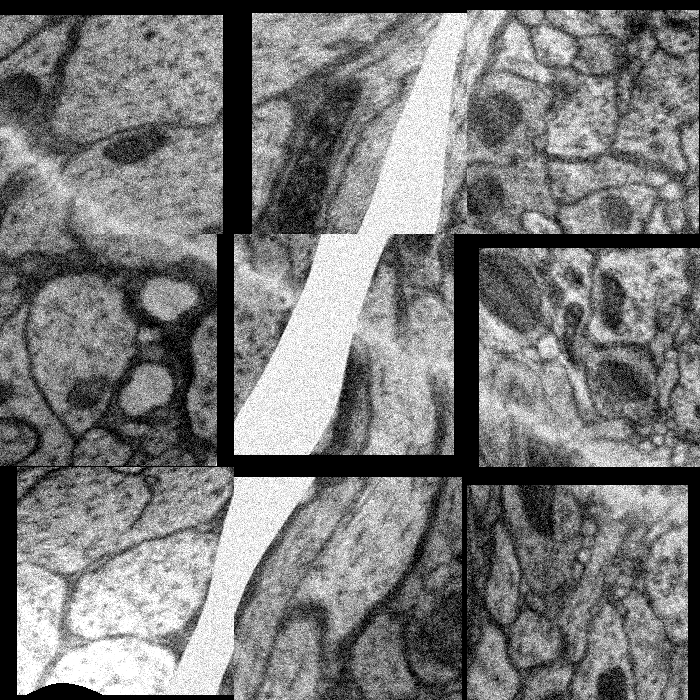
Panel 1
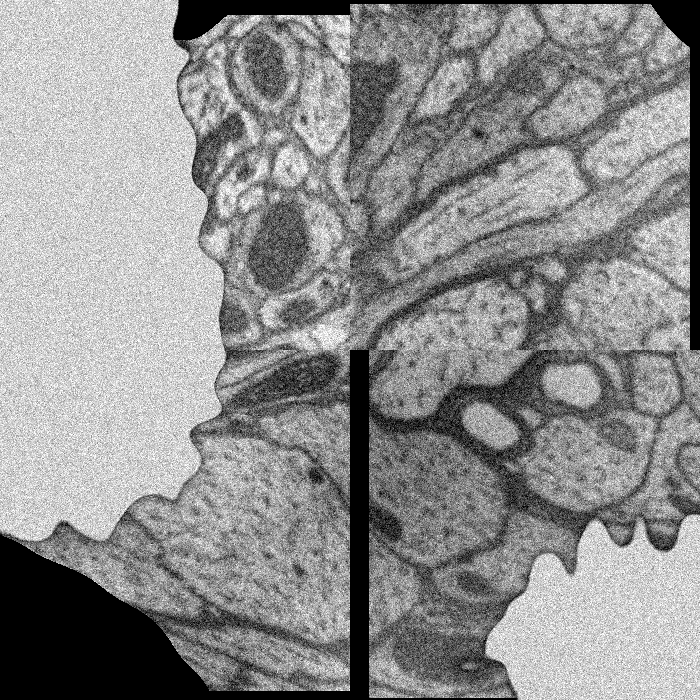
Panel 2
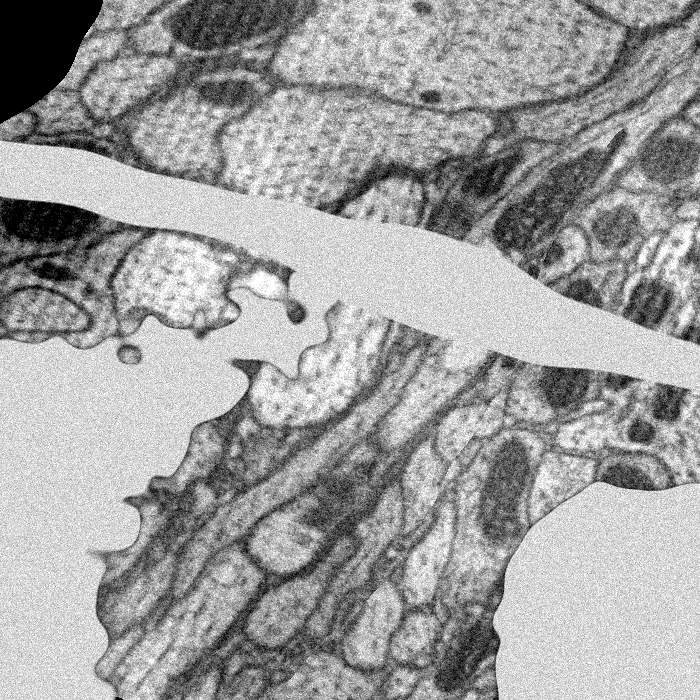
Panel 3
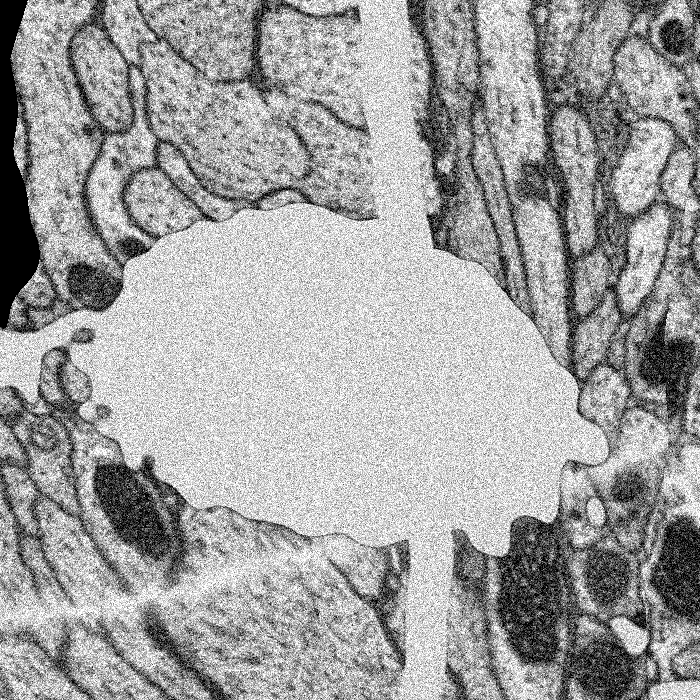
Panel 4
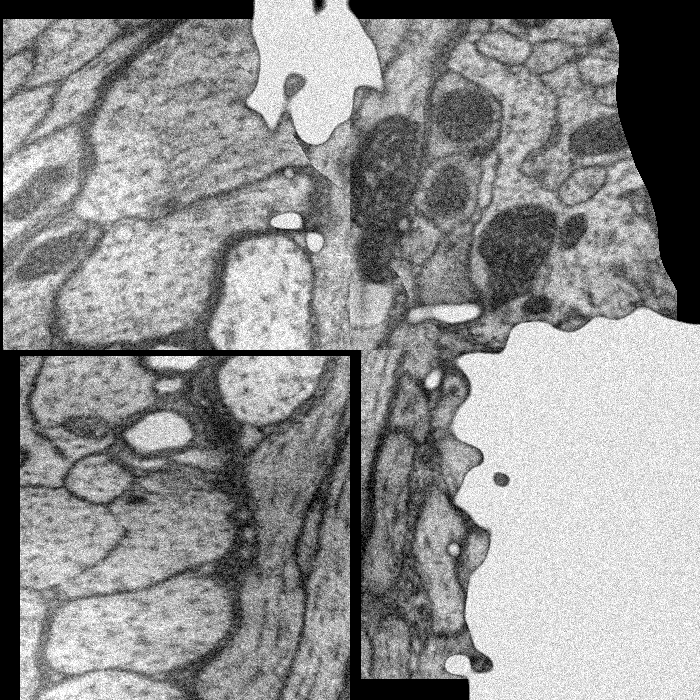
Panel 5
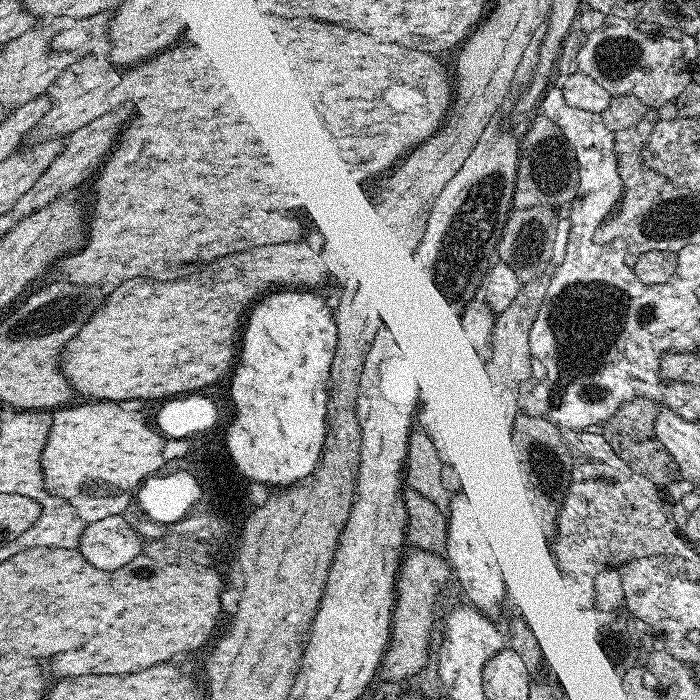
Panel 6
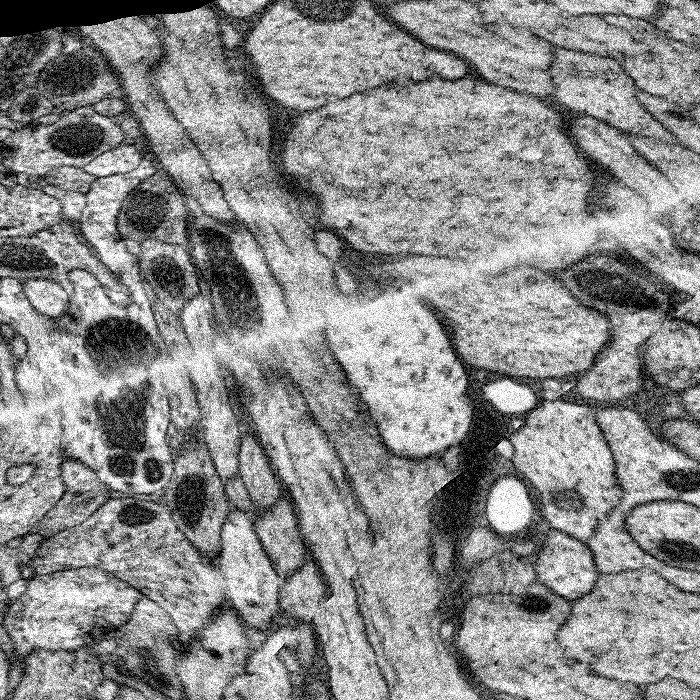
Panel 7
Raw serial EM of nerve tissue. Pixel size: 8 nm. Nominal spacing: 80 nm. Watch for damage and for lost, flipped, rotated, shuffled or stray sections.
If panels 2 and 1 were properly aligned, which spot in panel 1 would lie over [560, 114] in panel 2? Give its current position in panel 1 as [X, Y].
[390, 630]

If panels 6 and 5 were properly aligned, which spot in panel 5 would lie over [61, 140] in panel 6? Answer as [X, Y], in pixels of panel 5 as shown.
[35, 99]

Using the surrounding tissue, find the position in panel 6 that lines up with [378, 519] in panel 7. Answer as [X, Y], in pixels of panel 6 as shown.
[329, 517]

